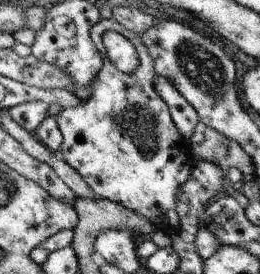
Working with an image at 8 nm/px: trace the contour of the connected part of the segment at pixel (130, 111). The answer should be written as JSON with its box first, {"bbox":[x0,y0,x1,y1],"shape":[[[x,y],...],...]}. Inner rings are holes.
{"bbox":[57,17,191,232],"shape":[[[100,17],[99,21],[91,27],[90,36],[93,45],[97,47],[103,59],[103,65],[89,85],[90,97],[80,100],[75,107],[61,110],[57,115],[57,125],[63,136],[63,143],[59,147],[60,156],[83,177],[83,181],[97,193],[98,197],[120,203],[125,209],[147,219],[156,227],[163,225],[163,219],[168,218],[174,232],[181,225],[176,211],[177,191],[181,185],[187,183],[191,175],[191,159],[187,155],[185,143],[179,141],[181,135],[170,113],[170,106],[163,101],[158,90],[155,89],[155,79],[158,75],[154,69],[154,58],[143,45],[141,34],[125,29],[113,18]],[[107,31],[117,31],[123,34],[137,49],[141,65],[133,73],[121,73],[109,61],[105,45],[103,45],[103,33]]]}

